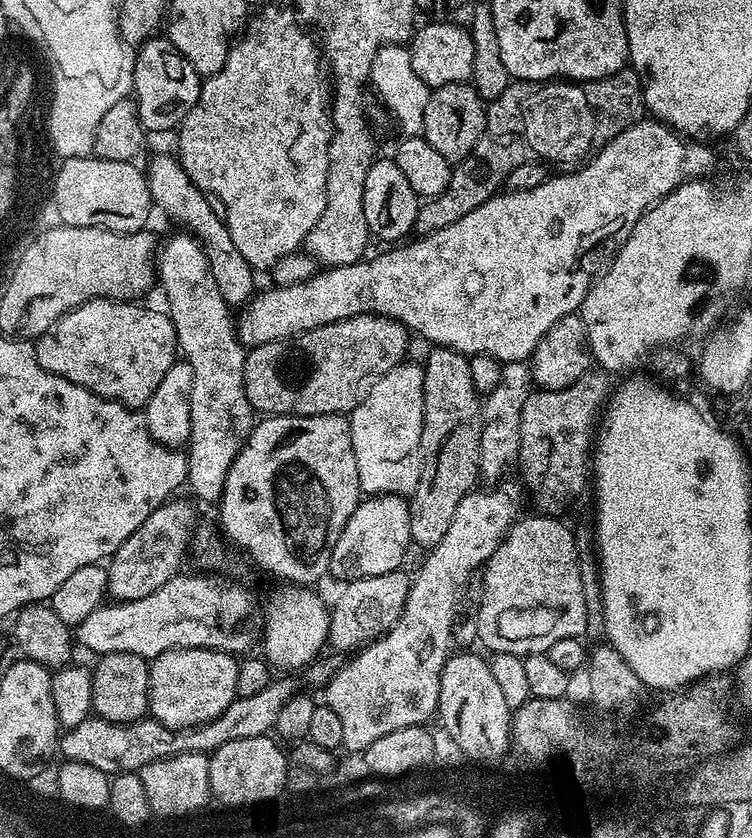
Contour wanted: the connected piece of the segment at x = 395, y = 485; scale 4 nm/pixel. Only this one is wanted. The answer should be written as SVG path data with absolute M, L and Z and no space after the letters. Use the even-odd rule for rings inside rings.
M405 362L391 368L366 394L366 398L353 408L348 420L350 438L354 446L354 462L358 466L360 490L365 497L369 496L402 496L411 497L420 481L420 468L408 464L412 455L421 451L422 418L424 417L424 369L419 363Z

